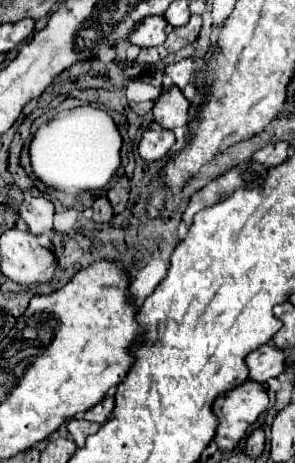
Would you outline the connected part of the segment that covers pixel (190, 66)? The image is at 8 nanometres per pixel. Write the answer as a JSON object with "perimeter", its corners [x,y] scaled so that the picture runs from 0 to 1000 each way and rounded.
{"perimeter":[[[614,127],[600,136],[573,136],[559,145],[559,158],[580,166],[580,175],[620,192],[634,179],[654,175],[654,158],[661,158],[661,136],[654,127]]]}

